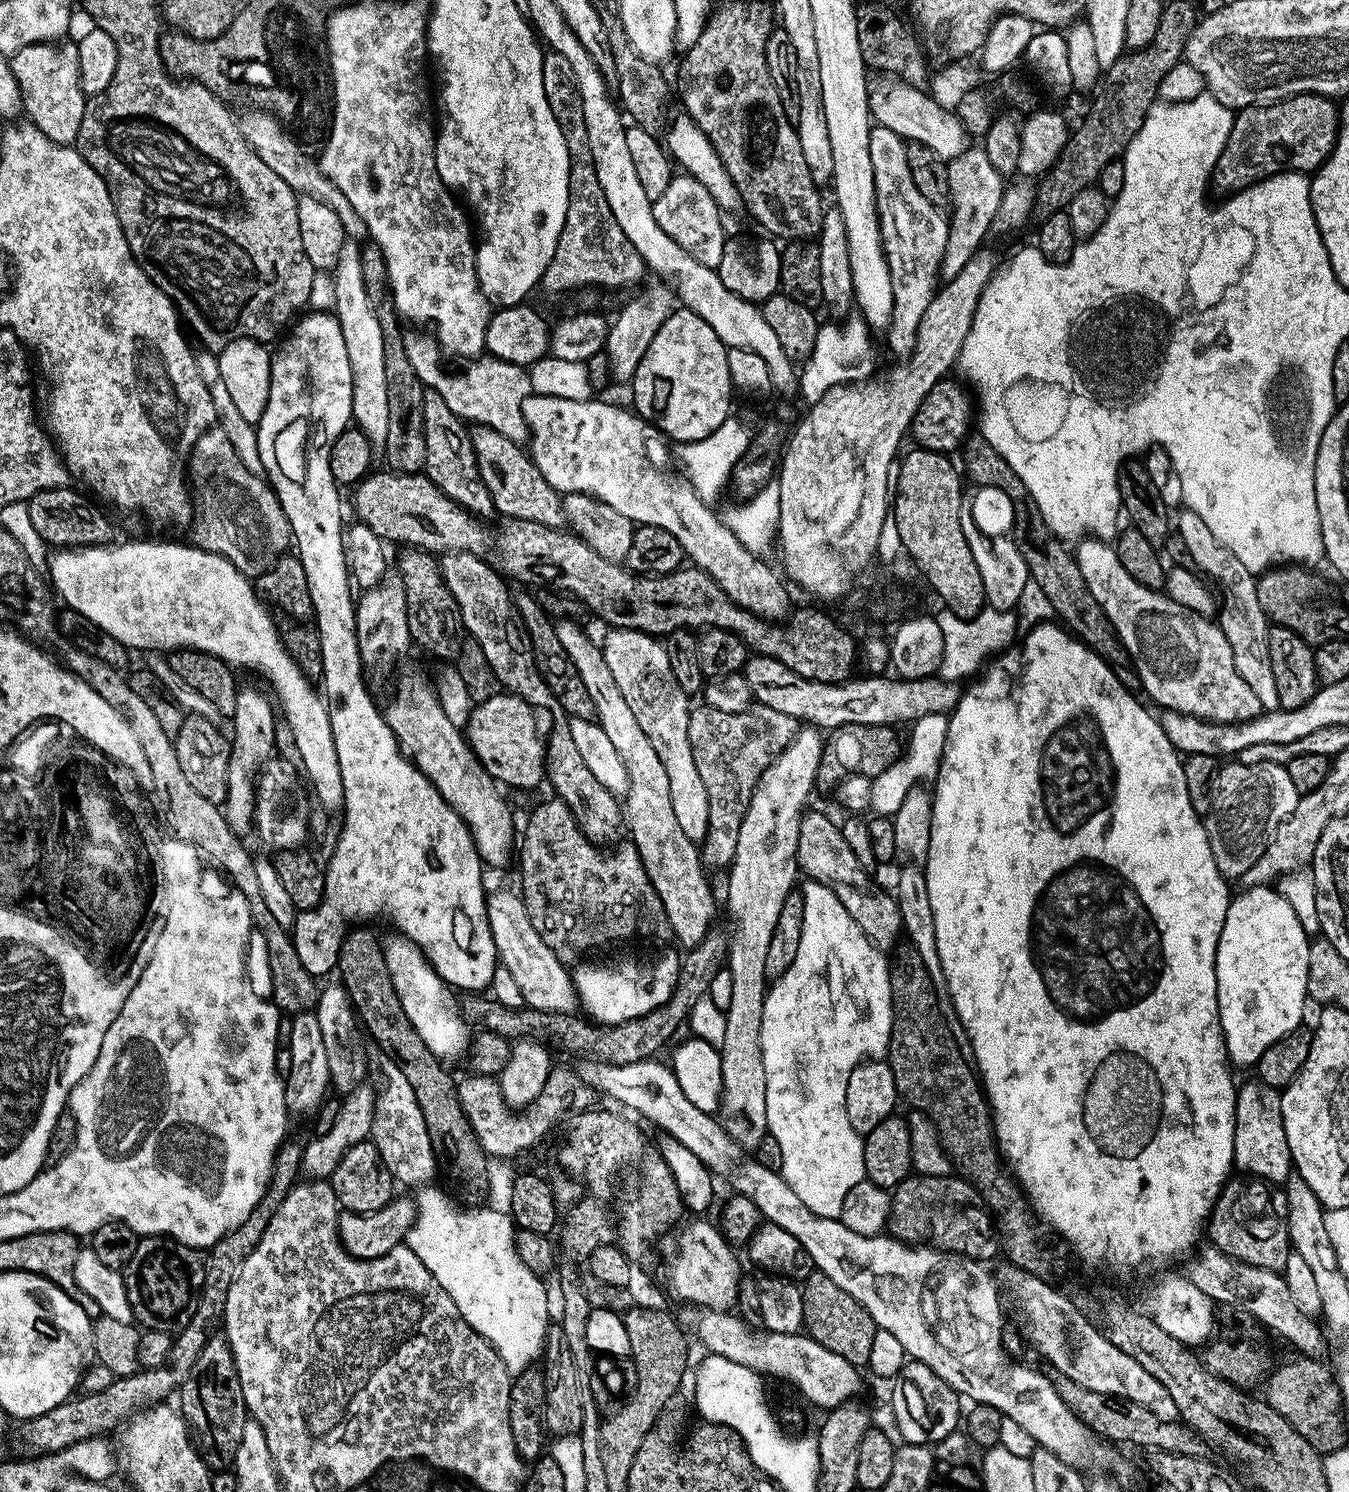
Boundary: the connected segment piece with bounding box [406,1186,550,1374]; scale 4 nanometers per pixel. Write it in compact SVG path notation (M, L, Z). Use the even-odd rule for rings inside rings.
M420 1186L415 1189L414 1199L416 1201L416 1221L414 1226L408 1232L406 1246L410 1250L414 1250L414 1254L418 1254L418 1258L422 1258L422 1262L438 1282L442 1286L442 1290L446 1290L446 1294L450 1294L450 1298L454 1298L454 1306L458 1306L460 1316L465 1322L482 1338L486 1338L495 1348L496 1353L500 1356L500 1360L508 1368L509 1373L519 1374L533 1363L532 1360L541 1355L542 1349L546 1343L548 1335L548 1325L550 1317L548 1317L548 1292L544 1289L545 1281L541 1277L532 1273L522 1259L516 1253L516 1231L512 1222L512 1217L507 1211L499 1212L496 1208L476 1208L473 1212L463 1212L460 1208L452 1208L452 1200L446 1193L436 1189L436 1186Z

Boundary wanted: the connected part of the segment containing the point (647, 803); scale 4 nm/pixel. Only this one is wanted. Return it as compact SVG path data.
M572 618L555 621L558 642L562 642L562 650L566 650L570 662L582 678L582 686L586 686L590 708L596 711L595 719L600 728L606 730L606 738L610 738L614 750L618 750L622 766L626 766L626 828L627 831L628 828L632 831L630 840L636 845L654 890L658 890L658 898L662 898L674 940L685 944L684 948L689 950L706 938L714 927L712 919L716 916L716 900L712 897L711 886L708 885L706 869L700 863L699 847L690 838L686 838L686 834L682 834L678 818L674 818L666 770L658 759L650 738L646 738L642 726L638 726L634 710L630 710L626 698L622 698L622 690L618 690L614 674L610 674L610 666L606 666L603 647L597 641L595 644L576 623Z

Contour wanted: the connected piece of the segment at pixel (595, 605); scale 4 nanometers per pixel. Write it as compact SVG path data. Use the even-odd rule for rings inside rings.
M373 471L355 485L356 517L359 523L365 524L374 534L380 536L384 542L397 540L400 546L423 548L425 552L443 554L445 552L469 552L475 556L487 557L488 543L492 540L492 548L496 551L495 563L505 577L517 576L521 585L541 584L541 589L555 590L575 598L585 609L588 608L600 620L605 620L612 628L629 628L635 632L647 632L649 636L664 638L674 631L684 629L703 630L705 628L721 628L730 630L758 656L769 656L782 662L794 674L807 680L817 680L823 684L842 684L853 675L852 667L858 664L858 640L847 632L847 627L835 624L824 612L815 612L812 608L804 608L801 612L793 611L786 622L773 622L765 620L763 616L756 616L738 606L706 574L701 568L695 566L681 566L675 572L668 572L664 576L653 576L639 572L629 572L624 564L606 562L602 554L594 554L590 546L586 546L580 537L568 530L542 526L540 522L526 522L525 520L505 519L504 524L496 528L491 536L483 519L473 516L460 504L454 503L443 490L434 486L430 477L411 472Z

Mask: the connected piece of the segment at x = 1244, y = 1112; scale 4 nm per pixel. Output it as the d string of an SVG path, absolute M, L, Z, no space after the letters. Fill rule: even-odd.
M1259 1082L1251 1083L1241 1083L1236 1093L1236 1123L1240 1126L1240 1136L1234 1134L1235 1167L1252 1178L1287 1181L1294 1165L1280 1113L1280 1092Z

